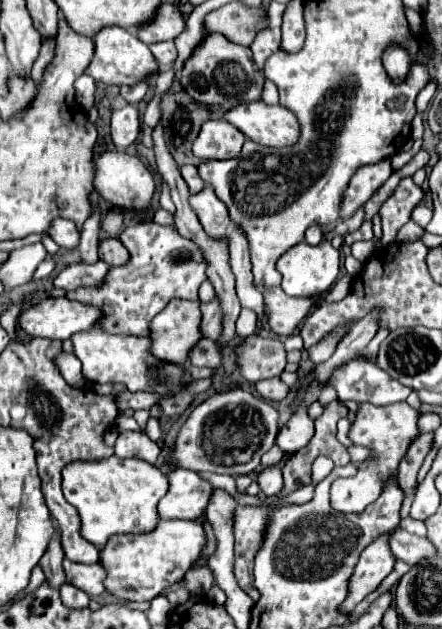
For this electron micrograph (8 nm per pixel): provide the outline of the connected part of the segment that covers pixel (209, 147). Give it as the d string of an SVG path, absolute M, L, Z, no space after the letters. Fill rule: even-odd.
M209 120L203 124L195 144L193 154L201 160L229 160L245 142L245 134L225 120Z

